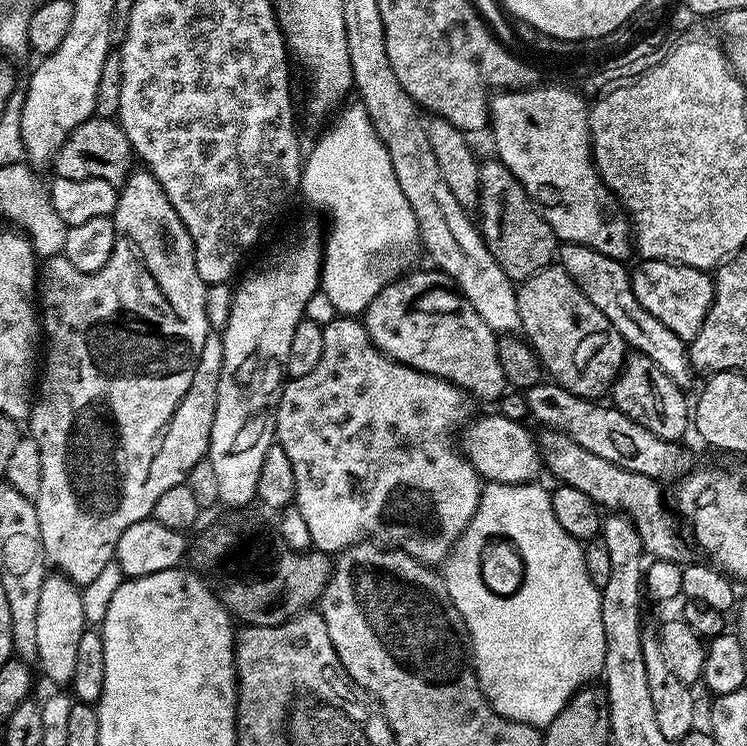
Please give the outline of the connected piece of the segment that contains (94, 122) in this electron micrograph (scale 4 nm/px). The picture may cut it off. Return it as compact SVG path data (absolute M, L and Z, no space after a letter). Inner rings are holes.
M93 115L92 119L82 122L68 135L64 145L56 152L54 167L55 175L59 178L71 180L102 178L106 182L120 186L134 168L132 143L126 138L124 129L115 119Z

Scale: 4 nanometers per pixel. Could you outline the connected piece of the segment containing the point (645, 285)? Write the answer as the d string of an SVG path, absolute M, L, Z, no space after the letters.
M643 259L639 263L630 274L635 298L647 313L653 314L667 329L678 334L680 340L691 342L713 302L715 279L705 269L670 263L669 260Z

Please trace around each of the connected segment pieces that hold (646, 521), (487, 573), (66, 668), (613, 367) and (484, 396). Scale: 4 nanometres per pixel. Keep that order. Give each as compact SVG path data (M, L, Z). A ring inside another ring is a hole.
M544 430L541 433L538 436L540 459L543 467L557 476L555 479L559 483L590 494L590 498L603 509L627 516L635 524L649 557L657 556L660 562L684 562L689 559L688 548L676 533L676 524L664 505L664 496L656 485L659 483L653 477L622 470L614 466L614 462L606 462L606 458L590 454L590 450L582 450L582 446L578 446L578 442L571 440L564 432Z
M491 482L483 485L478 510L466 526L466 530L456 539L456 545L448 553L447 560L442 565L444 585L454 602L454 606L462 614L464 624L468 628L470 651L476 665L476 677L480 683L480 689L490 702L492 709L499 716L504 716L513 722L533 724L535 728L545 729L548 724L572 700L572 695L579 692L592 679L599 677L604 671L604 659L606 658L606 630L602 630L602 602L600 601L600 589L590 582L590 574L586 574L586 558L584 557L584 544L576 540L562 525L558 518L554 518L554 506L552 505L552 493L540 482L526 484L494 484Z
M49 574L42 582L42 595L38 602L38 654L36 660L48 680L67 685L74 674L78 642L86 631L82 610L81 589L72 580L59 574Z
M549 266L529 276L519 285L518 318L520 328L543 371L570 394L600 398L611 389L626 359L626 345L622 334L586 298L586 294L570 278L565 268Z
M439 270L431 271L432 272L409 271L407 274L404 274L409 274L409 276L404 276L401 280L396 278L389 282L374 298L374 302L370 302L370 306L362 314L362 323L365 330L370 334L370 338L374 342L374 346L377 350L386 353L390 359L397 360L398 363L410 366L419 372L425 372L431 376L442 378L446 382L456 385L456 387L468 393L469 396L475 398L477 401L489 400L489 402L495 402L499 400L506 391L506 381L504 371L502 370L502 362L498 362L498 346L496 345L498 339L497 333L493 332L490 326L486 326L486 322L482 322L482 314L478 314L478 310L474 310L474 306L470 306L468 299L466 299L459 290L453 287L448 277L445 276L443 272Z

